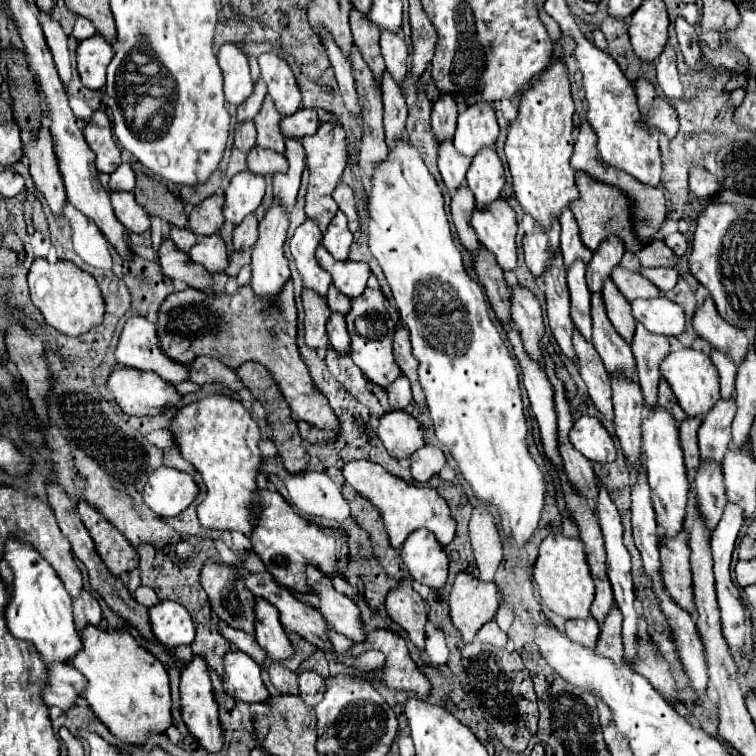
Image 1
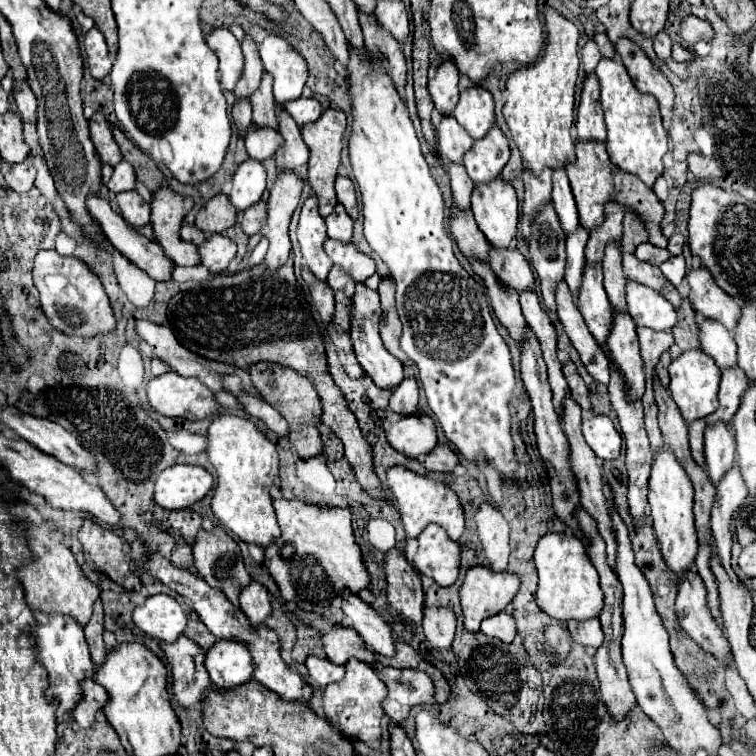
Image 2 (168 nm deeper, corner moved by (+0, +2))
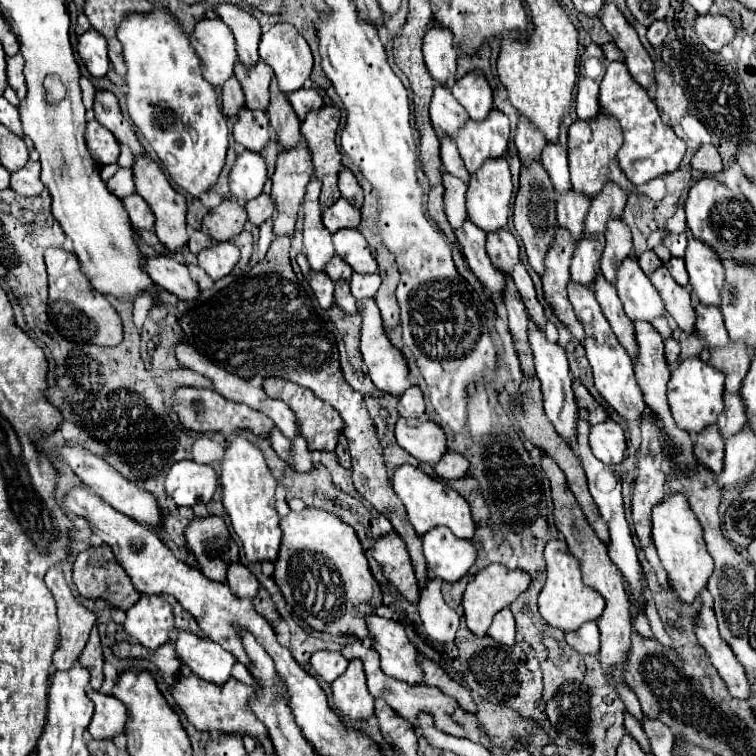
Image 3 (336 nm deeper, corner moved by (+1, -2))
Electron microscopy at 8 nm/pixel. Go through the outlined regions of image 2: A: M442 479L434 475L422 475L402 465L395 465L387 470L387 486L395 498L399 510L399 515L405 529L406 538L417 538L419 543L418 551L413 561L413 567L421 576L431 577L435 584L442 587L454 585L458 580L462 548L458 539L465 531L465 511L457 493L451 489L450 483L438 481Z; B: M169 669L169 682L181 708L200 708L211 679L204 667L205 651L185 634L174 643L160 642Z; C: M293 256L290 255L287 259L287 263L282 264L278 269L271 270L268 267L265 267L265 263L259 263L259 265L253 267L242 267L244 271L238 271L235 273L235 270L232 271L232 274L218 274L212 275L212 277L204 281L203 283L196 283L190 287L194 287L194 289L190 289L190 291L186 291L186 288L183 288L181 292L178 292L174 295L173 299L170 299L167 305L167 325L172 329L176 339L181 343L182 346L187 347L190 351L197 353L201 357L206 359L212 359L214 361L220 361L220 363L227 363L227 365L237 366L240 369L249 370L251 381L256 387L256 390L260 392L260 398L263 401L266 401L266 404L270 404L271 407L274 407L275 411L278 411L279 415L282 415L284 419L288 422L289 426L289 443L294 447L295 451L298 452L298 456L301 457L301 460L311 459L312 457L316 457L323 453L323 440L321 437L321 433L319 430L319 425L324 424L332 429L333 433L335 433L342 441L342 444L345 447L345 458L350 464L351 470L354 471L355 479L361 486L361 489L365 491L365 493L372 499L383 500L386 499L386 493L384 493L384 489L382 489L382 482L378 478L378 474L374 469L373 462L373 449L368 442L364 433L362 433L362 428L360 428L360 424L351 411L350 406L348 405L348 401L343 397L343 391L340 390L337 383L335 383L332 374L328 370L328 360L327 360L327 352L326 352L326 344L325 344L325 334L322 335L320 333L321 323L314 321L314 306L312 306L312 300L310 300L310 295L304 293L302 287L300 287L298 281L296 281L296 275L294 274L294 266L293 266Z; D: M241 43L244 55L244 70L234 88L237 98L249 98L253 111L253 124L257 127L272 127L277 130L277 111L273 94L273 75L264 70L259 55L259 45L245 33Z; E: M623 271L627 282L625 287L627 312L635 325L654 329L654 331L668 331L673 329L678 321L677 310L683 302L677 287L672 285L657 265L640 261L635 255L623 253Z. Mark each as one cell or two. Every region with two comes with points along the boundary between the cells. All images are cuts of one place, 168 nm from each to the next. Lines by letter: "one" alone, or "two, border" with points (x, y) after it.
A: two, border (417, 537), (430, 523), (436, 523), (456, 541)
B: one
C: two, border (249, 369), (255, 362), (268, 361), (288, 366), (303, 374), (320, 398), (321, 423)
D: two, border (264, 70), (257, 87), (249, 95), (249, 98)
E: two, border (627, 280), (632, 279), (655, 288), (676, 310)

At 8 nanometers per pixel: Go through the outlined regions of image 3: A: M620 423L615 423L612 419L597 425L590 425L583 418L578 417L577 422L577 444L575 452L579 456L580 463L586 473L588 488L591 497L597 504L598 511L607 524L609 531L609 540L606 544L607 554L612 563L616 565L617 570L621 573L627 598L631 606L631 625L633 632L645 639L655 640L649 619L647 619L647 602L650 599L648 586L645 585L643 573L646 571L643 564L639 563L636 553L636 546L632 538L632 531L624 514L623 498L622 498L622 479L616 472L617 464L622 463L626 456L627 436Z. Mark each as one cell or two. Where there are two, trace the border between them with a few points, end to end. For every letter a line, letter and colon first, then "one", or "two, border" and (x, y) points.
A: two, border (592, 425), (587, 435), (588, 447), (596, 458), (613, 467)

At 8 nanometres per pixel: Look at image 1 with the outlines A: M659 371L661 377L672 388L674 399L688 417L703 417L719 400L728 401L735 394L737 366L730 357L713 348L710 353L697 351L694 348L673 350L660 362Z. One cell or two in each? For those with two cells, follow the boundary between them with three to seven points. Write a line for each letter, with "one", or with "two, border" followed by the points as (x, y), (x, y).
A: two, border (709, 353), (708, 355), (711, 358), (713, 367), (718, 373), (718, 396), (720, 399)

